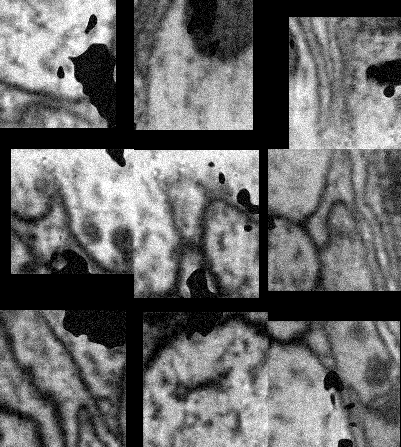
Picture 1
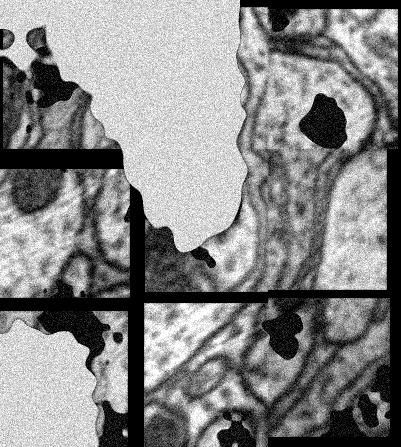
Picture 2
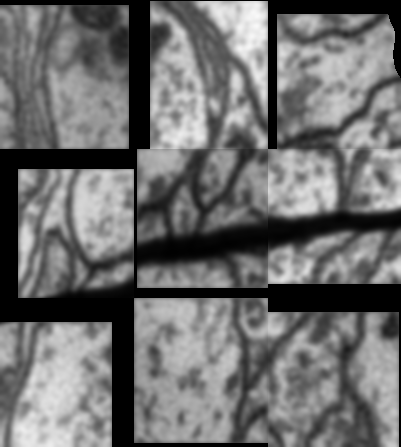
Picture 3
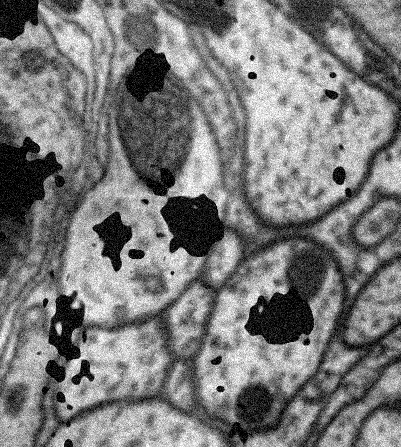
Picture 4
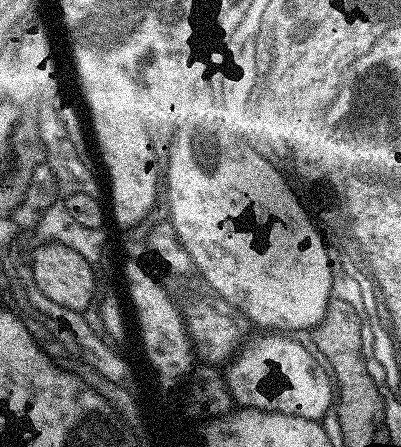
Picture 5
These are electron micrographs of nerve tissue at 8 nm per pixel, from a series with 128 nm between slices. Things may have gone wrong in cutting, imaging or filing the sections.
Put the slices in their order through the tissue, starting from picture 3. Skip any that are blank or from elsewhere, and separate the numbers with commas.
3, 1, 4, 2, 5

